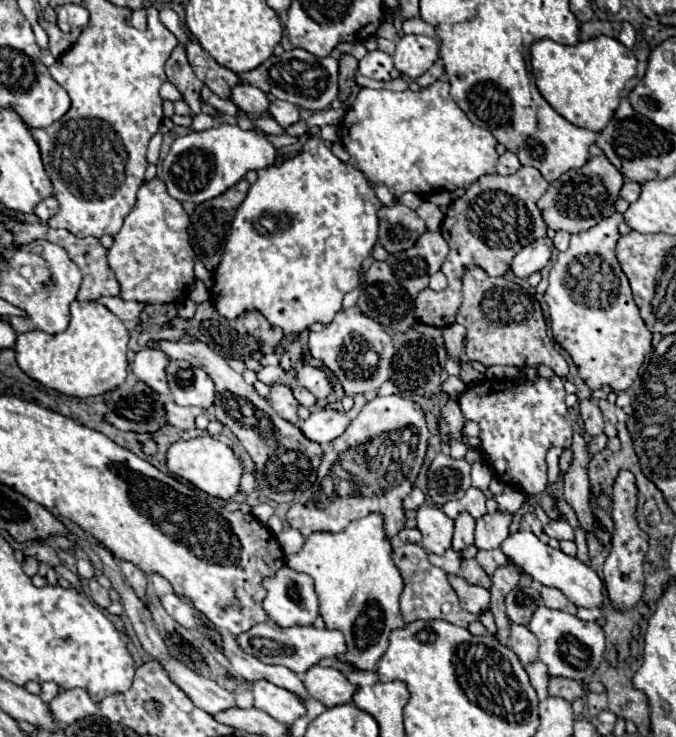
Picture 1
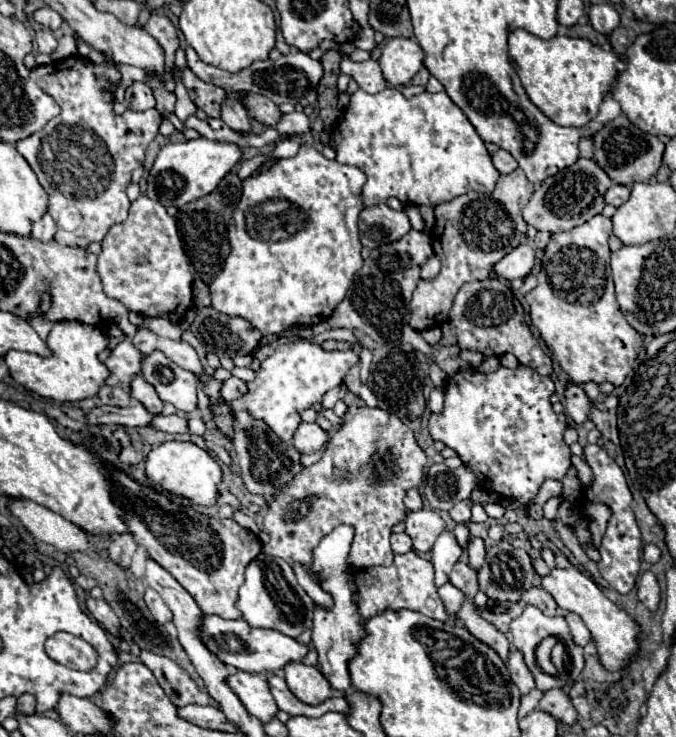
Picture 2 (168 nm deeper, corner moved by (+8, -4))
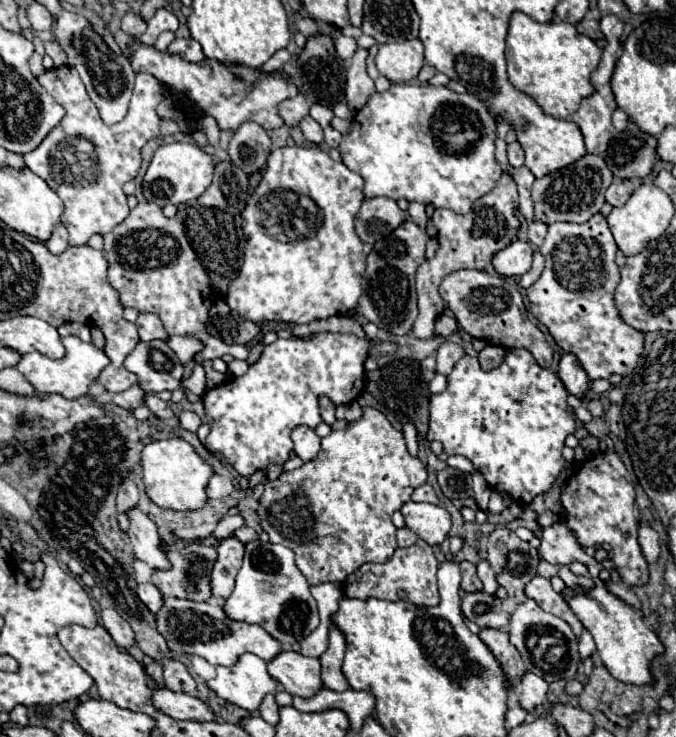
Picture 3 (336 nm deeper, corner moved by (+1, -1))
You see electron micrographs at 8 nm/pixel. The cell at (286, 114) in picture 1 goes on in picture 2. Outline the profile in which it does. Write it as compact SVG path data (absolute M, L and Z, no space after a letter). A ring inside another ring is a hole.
M292 111L280 117L276 129L280 135L302 135L310 131L310 119L302 111Z

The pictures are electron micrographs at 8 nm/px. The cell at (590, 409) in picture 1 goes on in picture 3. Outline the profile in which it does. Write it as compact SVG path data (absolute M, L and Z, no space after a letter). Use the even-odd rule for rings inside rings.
M563 354L561 360L559 360L559 370L557 370L559 378L563 380L565 388L577 396L577 398L583 398L583 394L589 390L589 378L587 378L587 372L583 370L581 362L575 358L575 354Z

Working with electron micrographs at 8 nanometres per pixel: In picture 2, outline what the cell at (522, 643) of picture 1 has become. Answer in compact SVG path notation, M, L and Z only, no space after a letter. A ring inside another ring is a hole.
M510 649L510 657L508 657L508 669L510 669L510 677L512 681L518 685L520 693L526 695L532 687L534 687L534 677L528 669L528 665L524 663L524 655L518 649Z

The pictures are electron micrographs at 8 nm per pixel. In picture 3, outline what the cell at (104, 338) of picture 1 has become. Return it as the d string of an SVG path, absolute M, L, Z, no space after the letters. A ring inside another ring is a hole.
M67 336L63 338L63 346L67 348L67 356L61 360L51 360L41 352L29 352L23 354L21 362L17 364L17 370L25 376L25 380L37 390L37 392L55 392L61 394L63 398L75 400L87 394L89 384L99 376L99 372L109 364L109 358L91 342L83 342L77 336Z

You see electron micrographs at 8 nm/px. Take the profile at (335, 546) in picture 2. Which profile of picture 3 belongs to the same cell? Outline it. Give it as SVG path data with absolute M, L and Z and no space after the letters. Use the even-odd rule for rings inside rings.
M337 628L329 630L329 648L321 654L321 682L325 688L343 692L347 690L347 680L341 674L341 662L345 654L345 638Z

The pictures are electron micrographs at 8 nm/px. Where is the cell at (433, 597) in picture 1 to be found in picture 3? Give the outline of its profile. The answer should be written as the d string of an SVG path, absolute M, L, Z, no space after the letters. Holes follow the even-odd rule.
M417 540L409 548L397 548L393 558L385 564L373 564L367 562L359 566L353 574L347 576L343 582L343 594L349 598L383 598L383 600L399 600L401 594L407 594L407 600L411 600L417 606L437 606L439 604L439 592L437 592L437 578L435 572L439 568L439 562L431 550L431 546L423 540Z

